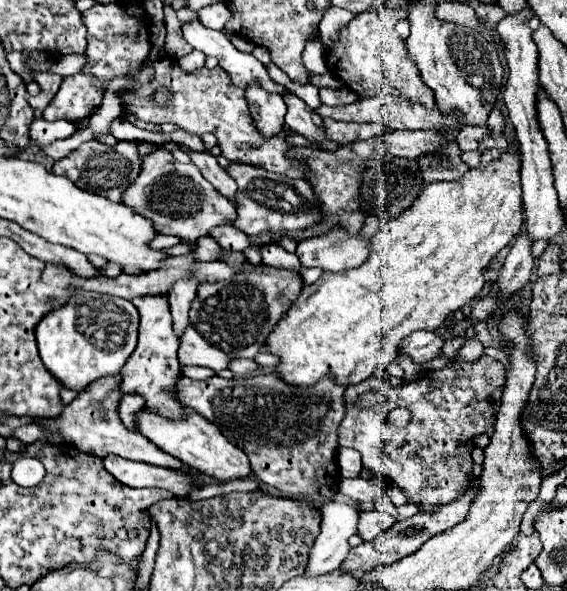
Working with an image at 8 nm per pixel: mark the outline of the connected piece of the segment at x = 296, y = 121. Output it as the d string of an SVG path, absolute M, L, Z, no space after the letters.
M286 90L284 102L288 106L286 124L294 132L302 134L306 140L310 140L312 144L318 144L324 150L338 148L336 144L330 144L330 140L326 140L326 136L322 136L322 118L312 108L308 108L298 96L294 96L290 90Z

